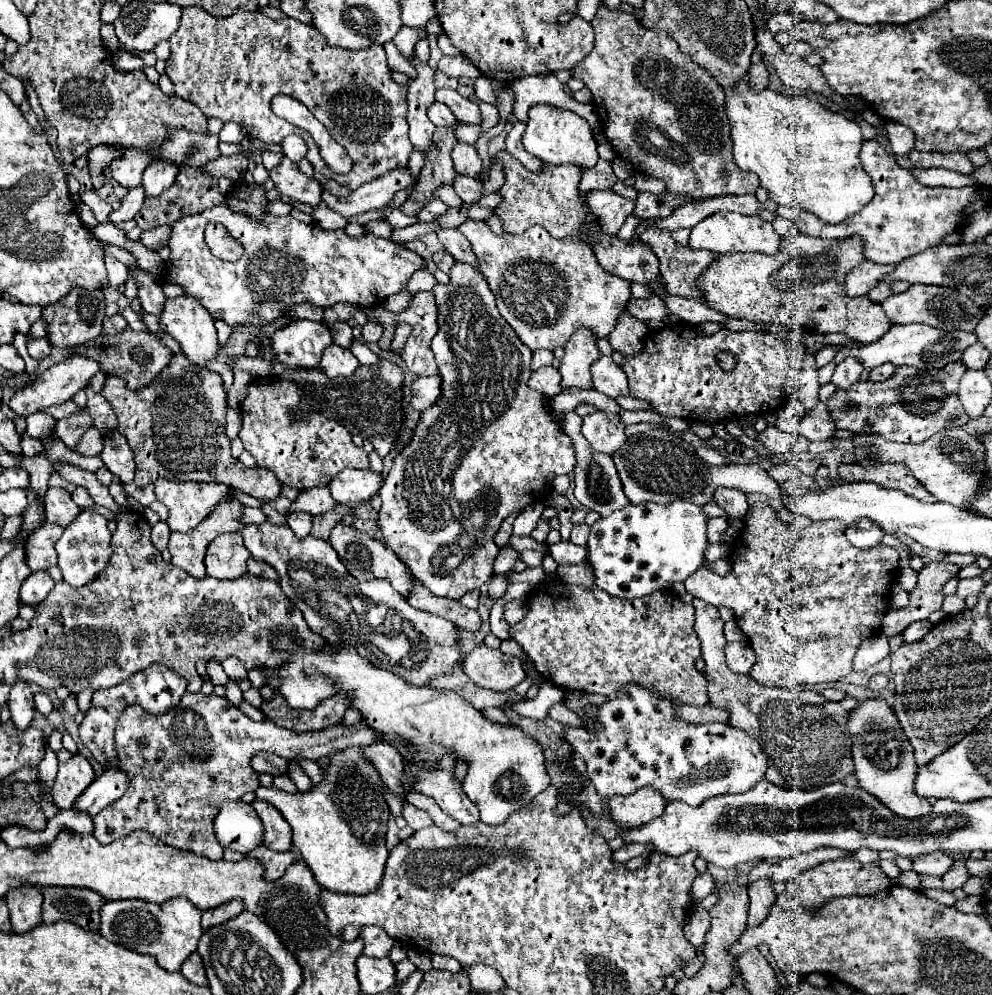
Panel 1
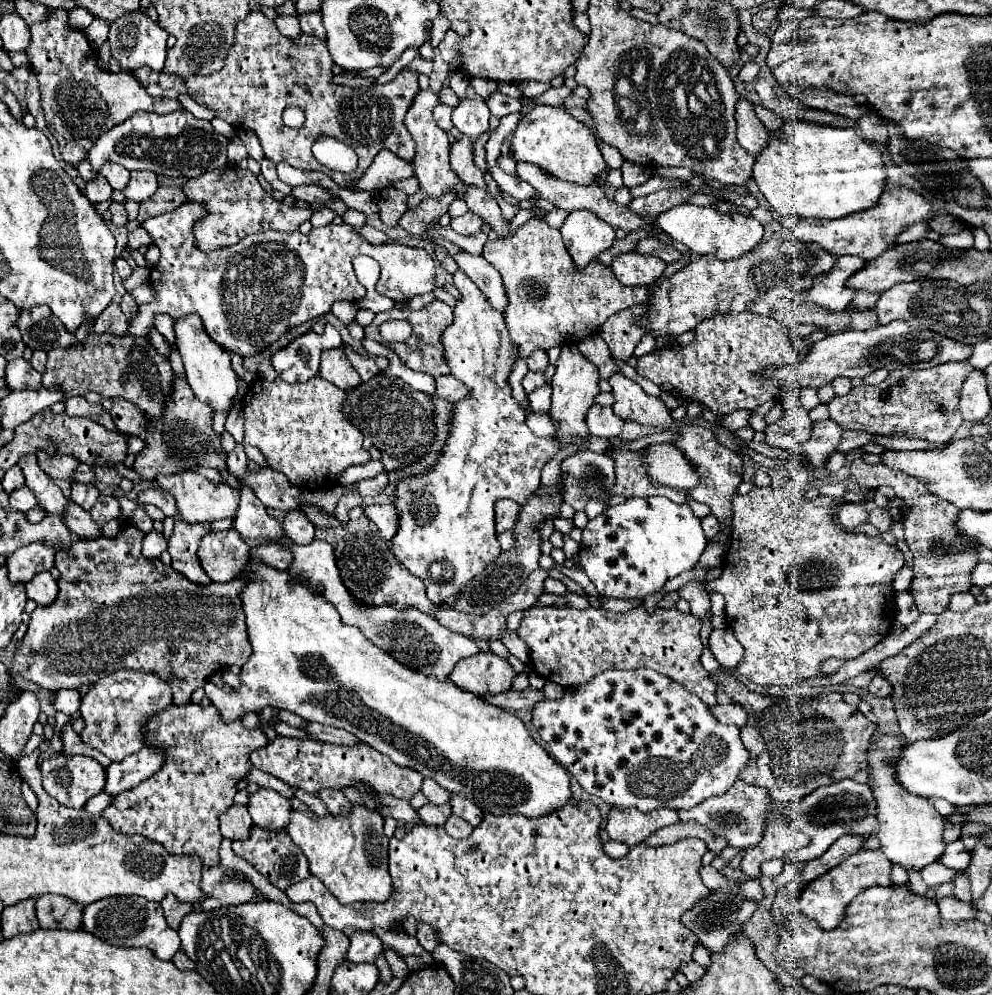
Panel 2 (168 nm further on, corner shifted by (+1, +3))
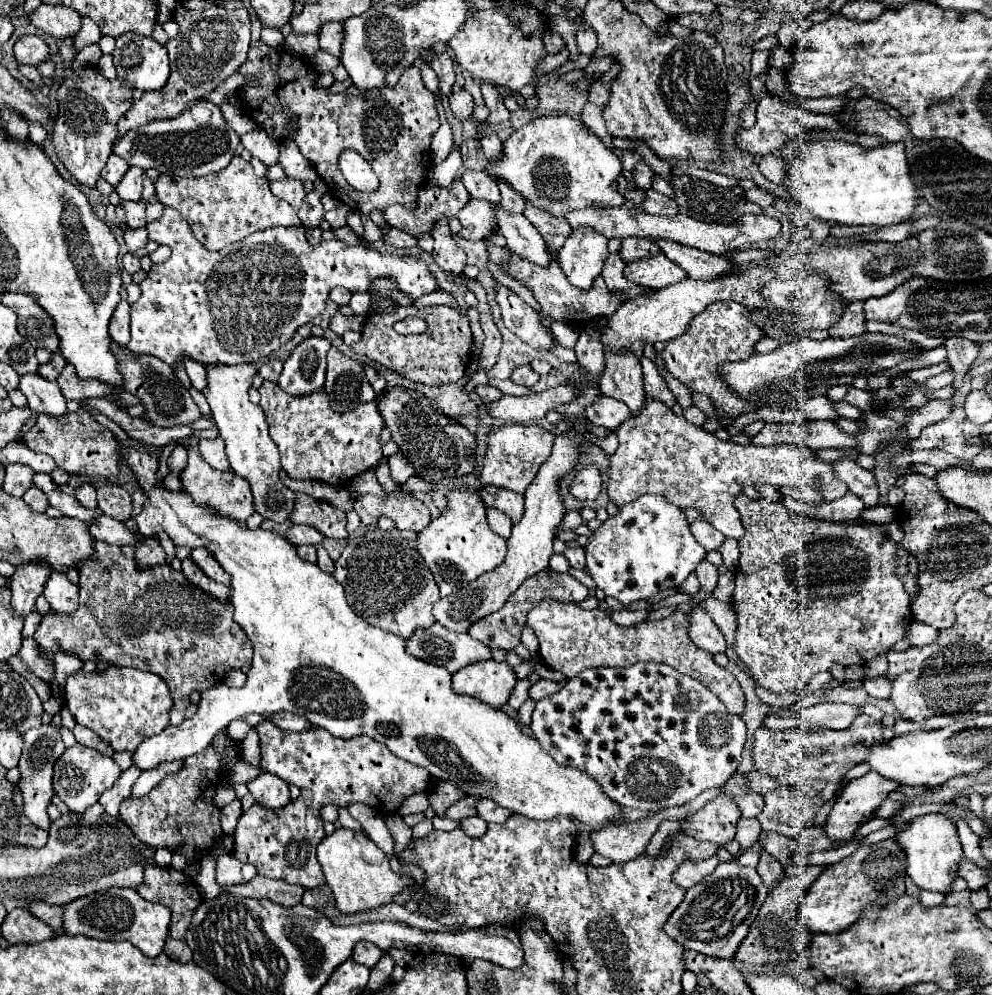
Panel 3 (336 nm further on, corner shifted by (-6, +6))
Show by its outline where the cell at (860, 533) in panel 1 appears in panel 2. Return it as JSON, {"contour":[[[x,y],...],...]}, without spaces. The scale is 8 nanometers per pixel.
{"contour":[[[844,503],[844,507],[842,507],[840,513],[838,513],[838,519],[840,519],[840,525],[842,525],[846,531],[852,531],[852,529],[868,523],[870,515],[868,515],[868,511],[866,511],[862,505]]]}

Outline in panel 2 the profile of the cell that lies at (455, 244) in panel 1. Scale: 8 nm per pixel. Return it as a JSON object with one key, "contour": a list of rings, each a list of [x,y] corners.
{"contour":[[[458,251],[454,261],[458,263],[458,269],[464,271],[482,289],[482,293],[486,293],[490,305],[494,305],[498,311],[504,311],[508,299],[502,287],[500,273],[484,257],[466,251]]]}

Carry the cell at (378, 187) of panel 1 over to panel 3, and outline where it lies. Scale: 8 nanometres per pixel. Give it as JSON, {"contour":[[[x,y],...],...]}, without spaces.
{"contour":[[[285,178],[285,180],[279,180],[279,182],[271,182],[271,192],[289,202],[291,206],[299,208],[303,198],[305,198],[305,190],[303,190],[303,184],[299,180],[293,180],[293,178]]]}

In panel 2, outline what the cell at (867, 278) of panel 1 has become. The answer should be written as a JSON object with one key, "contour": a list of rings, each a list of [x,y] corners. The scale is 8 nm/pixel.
{"contour":[[[844,255],[836,261],[830,273],[818,277],[812,285],[812,289],[804,291],[808,301],[814,301],[822,307],[828,307],[832,311],[844,309],[852,299],[854,299],[854,289],[846,289],[846,281],[866,265],[860,257]]]}

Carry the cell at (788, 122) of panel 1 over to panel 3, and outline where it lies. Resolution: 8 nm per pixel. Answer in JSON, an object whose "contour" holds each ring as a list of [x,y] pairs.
{"contour":[[[837,140],[813,142],[805,148],[803,160],[795,158],[791,162],[785,186],[817,220],[845,226],[883,228],[909,222],[919,204],[919,194],[901,142],[881,144],[873,150]]]}

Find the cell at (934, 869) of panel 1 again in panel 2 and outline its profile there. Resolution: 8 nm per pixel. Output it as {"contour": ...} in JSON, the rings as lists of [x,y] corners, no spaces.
{"contour":[[[958,839],[958,841],[950,843],[950,845],[946,845],[946,853],[938,859],[938,863],[942,863],[948,869],[962,871],[962,869],[966,869],[970,865],[970,851]]]}

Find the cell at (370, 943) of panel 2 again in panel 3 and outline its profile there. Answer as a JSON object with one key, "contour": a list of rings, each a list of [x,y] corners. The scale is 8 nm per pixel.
{"contour":[[[357,942],[357,946],[355,946],[353,952],[351,952],[351,958],[353,958],[355,962],[367,966],[367,968],[373,968],[373,966],[379,962],[381,956],[383,956],[381,948],[371,946],[369,942]]]}

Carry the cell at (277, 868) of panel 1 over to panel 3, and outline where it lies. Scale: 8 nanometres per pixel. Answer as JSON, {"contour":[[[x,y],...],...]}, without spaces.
{"contour":[[[259,722],[255,730],[261,738],[261,770],[277,774],[279,778],[287,782],[295,782],[295,786],[299,786],[301,790],[301,796],[278,810],[268,810],[254,804],[241,814],[239,824],[235,828],[237,832],[237,846],[233,850],[235,858],[239,858],[241,862],[251,862],[257,868],[257,872],[267,878],[279,878],[303,888],[315,888],[325,882],[325,876],[321,872],[321,866],[315,854],[321,838],[325,838],[323,818],[321,818],[323,806],[337,804],[341,808],[347,808],[353,802],[363,802],[379,814],[391,814],[399,810],[405,798],[409,798],[411,794],[423,792],[429,784],[431,774],[425,768],[397,758],[395,754],[389,752],[387,746],[381,746],[381,742],[375,742],[373,738],[367,738],[367,736],[343,740],[343,738],[335,738],[325,728],[313,726],[313,730],[291,732],[291,730],[279,730],[271,722]]]}

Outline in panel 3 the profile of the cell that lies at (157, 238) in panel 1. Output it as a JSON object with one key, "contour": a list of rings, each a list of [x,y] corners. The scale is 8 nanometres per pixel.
{"contour":[[[125,228],[125,244],[129,252],[135,252],[147,244],[147,230],[145,228]]]}

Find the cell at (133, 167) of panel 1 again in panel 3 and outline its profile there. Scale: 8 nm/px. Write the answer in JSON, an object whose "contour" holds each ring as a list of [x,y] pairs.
{"contour":[[[111,154],[103,172],[101,172],[101,178],[107,180],[111,186],[117,186],[117,182],[123,178],[123,174],[127,172],[127,162],[123,158],[119,158],[117,154]]]}

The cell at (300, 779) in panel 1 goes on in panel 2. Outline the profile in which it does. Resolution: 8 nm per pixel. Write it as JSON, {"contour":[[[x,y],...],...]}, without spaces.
{"contour":[[[322,789],[322,791],[318,791],[318,797],[326,803],[326,807],[328,807],[328,811],[330,813],[340,813],[340,815],[346,815],[348,813],[348,809],[352,807],[350,805],[350,801],[338,791],[338,789]]]}

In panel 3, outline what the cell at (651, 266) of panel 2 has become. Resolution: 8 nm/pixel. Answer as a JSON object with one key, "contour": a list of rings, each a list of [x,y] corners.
{"contour":[[[657,254],[629,262],[625,266],[625,278],[633,284],[661,290],[665,286],[671,286],[687,278],[687,272],[681,266],[677,266],[673,260],[669,260],[665,254]]]}

